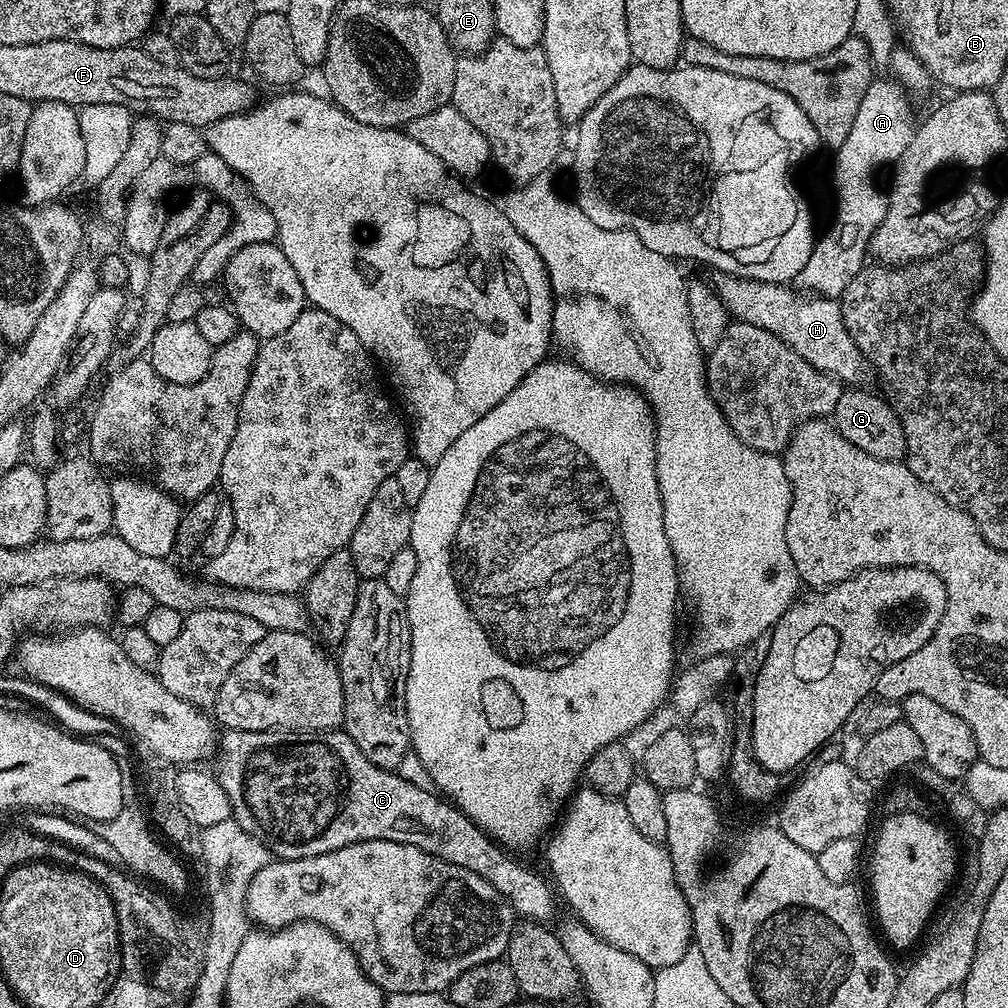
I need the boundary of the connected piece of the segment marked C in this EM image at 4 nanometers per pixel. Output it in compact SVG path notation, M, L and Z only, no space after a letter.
M229 728L219 737L218 755L214 763L222 790L230 794L232 819L242 826L242 830L246 830L246 834L254 834L254 838L258 838L258 842L262 842L273 857L282 860L310 858L363 840L409 844L418 846L418 850L426 850L426 854L436 856L442 862L462 866L478 874L478 878L486 878L486 882L490 882L498 894L505 896L513 913L525 921L548 922L556 912L558 896L547 879L544 881L534 869L519 864L511 851L505 850L486 835L455 804L441 798L435 791L427 792L403 780L396 776L400 774L395 771L374 766L374 762L370 762L370 758L358 750L354 738L350 738L343 730L251 732Z

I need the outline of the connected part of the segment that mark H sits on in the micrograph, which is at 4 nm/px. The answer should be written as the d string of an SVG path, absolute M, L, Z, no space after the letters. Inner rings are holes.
M716 272L710 284L718 298L725 304L733 321L762 326L770 330L774 338L780 338L810 366L822 370L827 376L852 386L863 372L866 372L864 355L854 346L854 338L842 322L842 310L839 299L830 296L805 294L795 287L782 284L763 284L760 280L742 280L729 272ZM793 288L793 289L792 289Z

